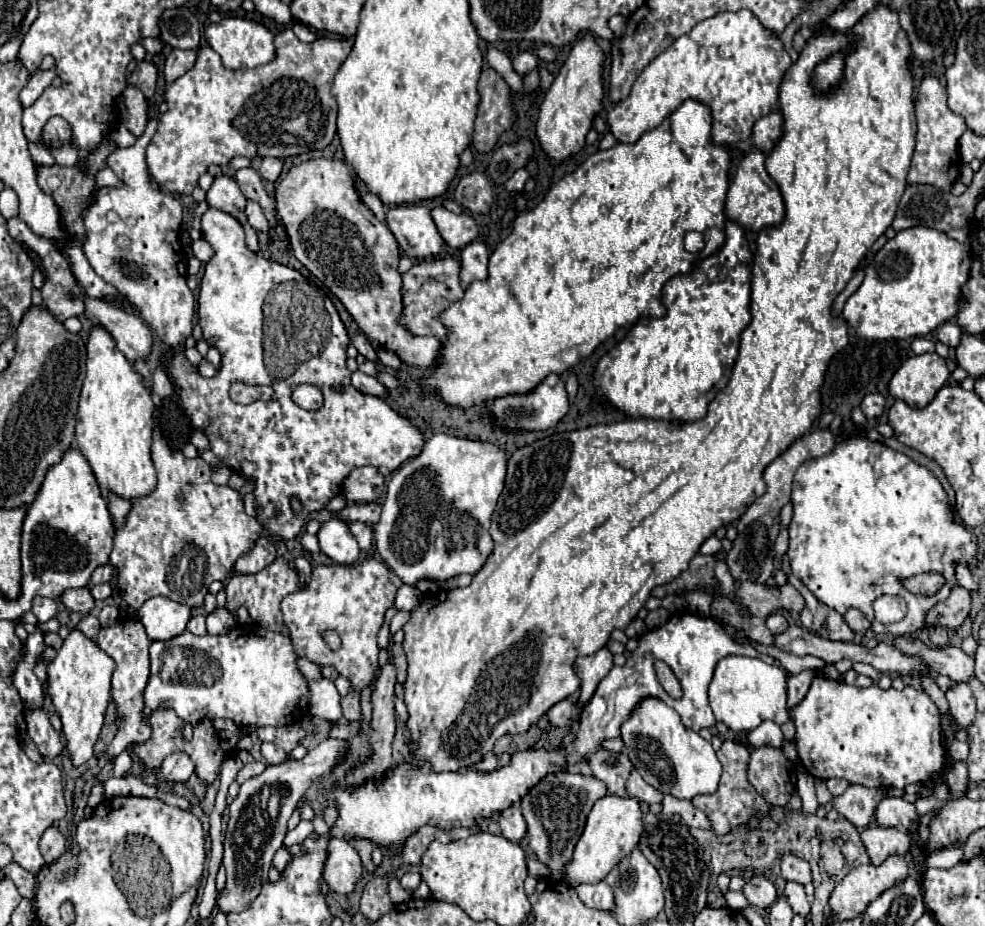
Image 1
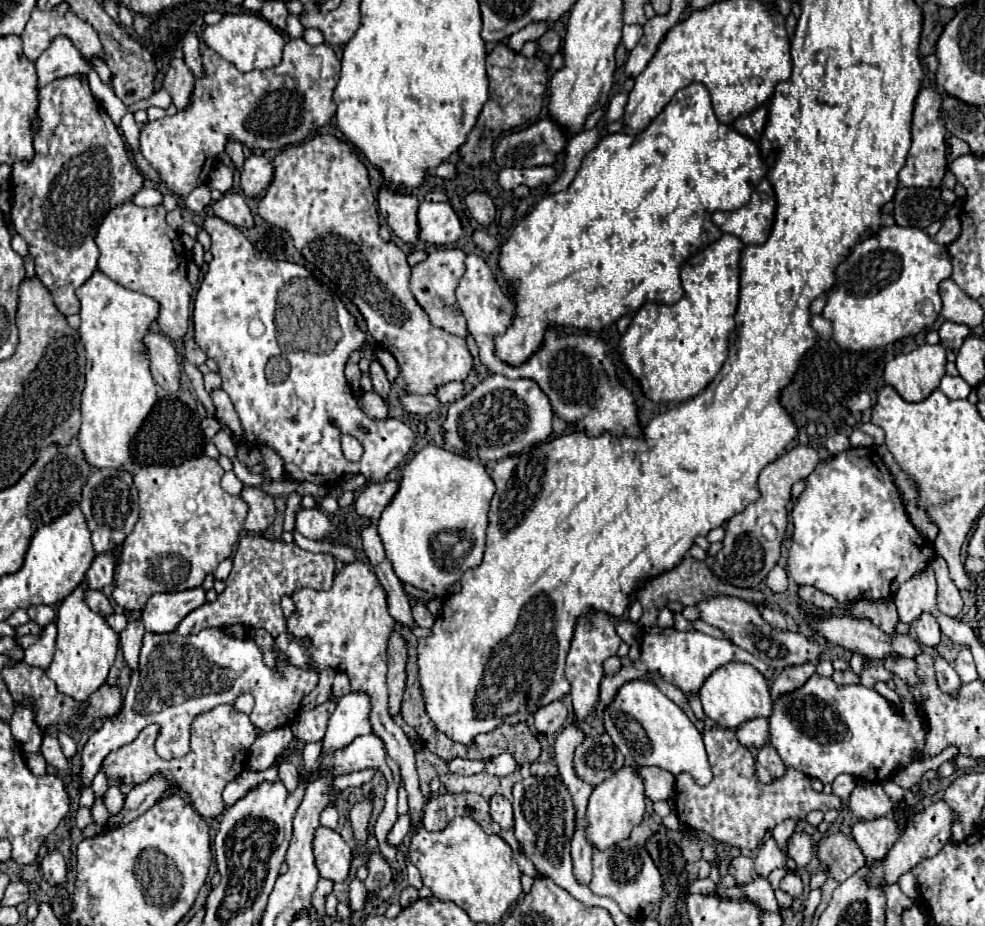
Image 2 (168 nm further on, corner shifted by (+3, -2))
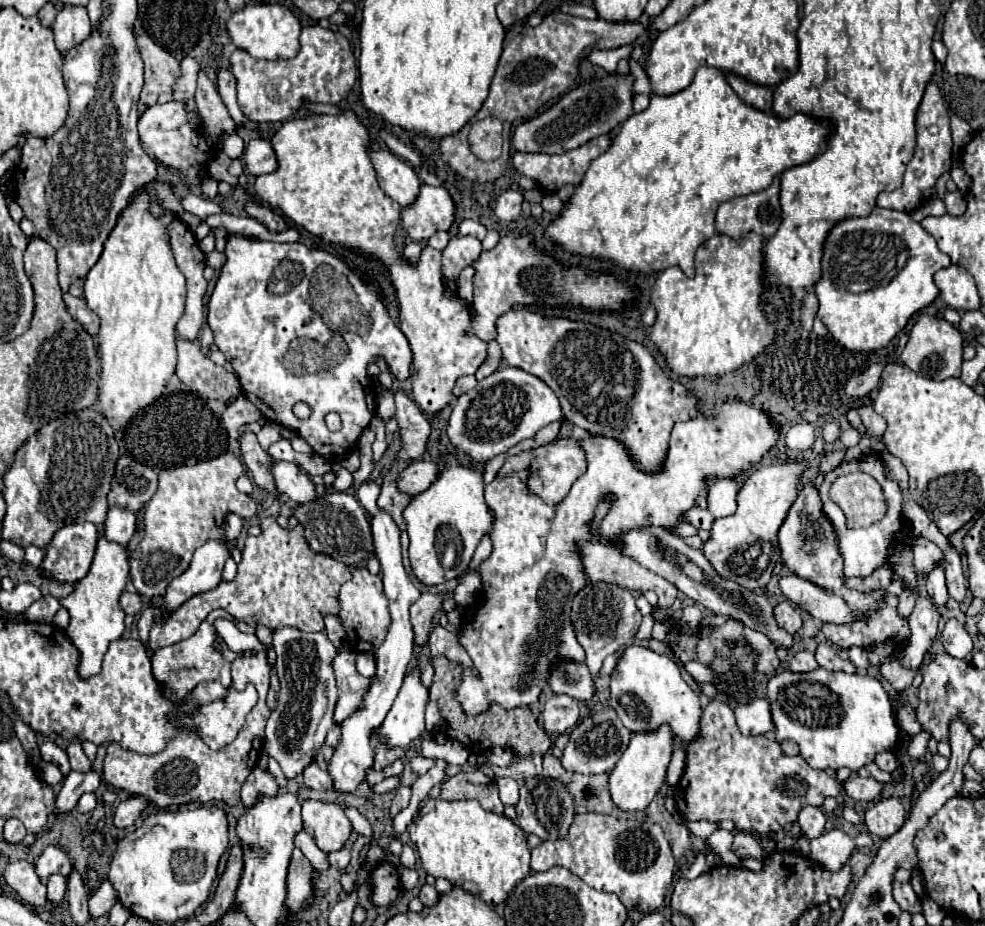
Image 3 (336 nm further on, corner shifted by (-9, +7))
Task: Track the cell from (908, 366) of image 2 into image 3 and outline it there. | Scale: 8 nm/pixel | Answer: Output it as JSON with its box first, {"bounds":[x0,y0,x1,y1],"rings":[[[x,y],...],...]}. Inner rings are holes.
{"bounds":[900,313,962,381],"rings":[[[920,313],[912,331],[910,339],[900,355],[904,365],[908,365],[914,373],[932,379],[932,381],[944,381],[948,377],[960,377],[960,365],[962,365],[962,333],[958,327],[948,323],[942,317],[932,317]]]}

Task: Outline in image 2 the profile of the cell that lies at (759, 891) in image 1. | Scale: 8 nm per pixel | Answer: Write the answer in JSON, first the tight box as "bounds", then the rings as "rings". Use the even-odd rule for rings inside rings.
{"bounds":[730,856,760,886],"rings":[[[738,856],[732,860],[730,864],[730,874],[736,878],[736,884],[738,886],[744,886],[744,884],[750,884],[754,882],[756,878],[760,878],[754,870],[754,860],[752,858],[746,858],[746,856]]]}

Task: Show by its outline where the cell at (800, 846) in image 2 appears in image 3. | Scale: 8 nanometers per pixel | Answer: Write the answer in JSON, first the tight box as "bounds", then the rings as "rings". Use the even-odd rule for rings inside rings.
{"bounds":[798,807,826,839],"rings":[[[804,807],[798,815],[798,825],[808,839],[814,839],[814,837],[824,833],[826,815],[820,807]]]}

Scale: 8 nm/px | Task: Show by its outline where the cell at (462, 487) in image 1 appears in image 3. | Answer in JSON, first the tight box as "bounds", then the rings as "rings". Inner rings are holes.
{"bounds":[404,455,494,585],"rings":[[[454,455],[442,457],[440,477],[424,493],[418,493],[404,511],[410,537],[408,557],[412,575],[422,585],[442,585],[462,575],[484,533],[490,531],[494,517],[484,501],[482,473],[468,465],[460,465]]]}

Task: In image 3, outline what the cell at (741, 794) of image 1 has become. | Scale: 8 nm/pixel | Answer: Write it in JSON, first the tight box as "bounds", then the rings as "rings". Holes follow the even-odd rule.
{"bounds":[674,697,840,835],"rings":[[[714,697],[704,709],[700,717],[700,735],[692,741],[692,745],[686,749],[686,771],[680,777],[680,783],[674,787],[674,799],[678,813],[686,821],[724,821],[732,819],[736,823],[738,831],[746,833],[758,833],[758,835],[768,835],[780,831],[784,825],[794,823],[798,819],[798,813],[808,807],[820,807],[826,797],[836,797],[840,793],[840,785],[826,775],[826,771],[812,769],[804,761],[802,755],[788,757],[784,755],[782,747],[778,741],[768,739],[766,735],[750,735],[744,737],[734,719],[732,707]]]}

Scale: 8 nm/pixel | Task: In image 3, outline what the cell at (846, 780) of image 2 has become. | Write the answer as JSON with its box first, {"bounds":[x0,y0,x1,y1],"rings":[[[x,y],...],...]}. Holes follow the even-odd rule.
{"bounds":[858,763,890,781],"rings":[[[870,763],[870,765],[862,767],[862,769],[858,771],[858,775],[860,775],[860,777],[874,777],[874,779],[878,779],[878,781],[884,781],[884,779],[886,779],[884,775],[888,775],[888,777],[890,777],[890,773],[880,771],[880,769],[876,767],[876,763]]]}

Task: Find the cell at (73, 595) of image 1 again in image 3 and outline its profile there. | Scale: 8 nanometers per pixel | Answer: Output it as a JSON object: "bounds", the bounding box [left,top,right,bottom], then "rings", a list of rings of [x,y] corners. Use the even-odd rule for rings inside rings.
{"bounds":[120,593,142,615],"rings":[[[124,593],[120,597],[120,605],[126,613],[130,615],[138,615],[142,611],[142,597],[138,593]]]}

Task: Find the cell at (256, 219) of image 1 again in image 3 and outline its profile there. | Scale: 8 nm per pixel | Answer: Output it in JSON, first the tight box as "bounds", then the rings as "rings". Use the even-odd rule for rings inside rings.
{"bounds":[244,139,278,177],"rings":[[[252,139],[244,149],[244,165],[246,165],[246,171],[254,177],[272,173],[278,167],[278,161],[270,141]]]}

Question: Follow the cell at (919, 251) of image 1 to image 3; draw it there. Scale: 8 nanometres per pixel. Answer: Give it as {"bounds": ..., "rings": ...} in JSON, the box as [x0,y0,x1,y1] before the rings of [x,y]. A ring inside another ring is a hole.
{"bounds":[812,207,950,351],"rings":[[[874,207],[868,217],[842,219],[840,223],[836,223],[836,225],[832,227],[832,231],[830,231],[830,233],[826,235],[826,239],[824,239],[822,277],[820,277],[820,281],[816,281],[814,287],[812,287],[814,293],[816,293],[816,297],[818,297],[818,303],[820,303],[820,305],[818,305],[818,319],[824,323],[824,327],[826,327],[828,333],[832,335],[832,341],[834,341],[836,345],[844,347],[844,349],[850,349],[850,351],[876,351],[876,349],[882,349],[882,347],[886,347],[886,345],[890,343],[890,339],[892,339],[896,333],[900,333],[900,331],[906,327],[908,319],[910,319],[916,311],[920,311],[922,307],[928,307],[928,305],[938,297],[940,291],[938,291],[938,287],[934,285],[934,279],[932,279],[932,277],[934,277],[934,273],[936,273],[938,269],[948,267],[948,265],[950,265],[950,257],[944,255],[944,253],[938,249],[934,237],[932,237],[930,233],[926,233],[926,231],[922,229],[922,225],[916,223],[908,213]]]}

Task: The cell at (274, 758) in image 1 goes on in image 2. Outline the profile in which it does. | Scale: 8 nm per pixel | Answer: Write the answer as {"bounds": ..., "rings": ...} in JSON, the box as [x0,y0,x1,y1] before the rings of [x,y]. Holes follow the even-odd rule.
{"bounds":[278,758,300,790],"rings":[[[282,758],[282,760],[278,762],[278,772],[280,772],[280,780],[286,784],[286,788],[288,788],[288,790],[294,790],[296,784],[298,784],[298,778],[300,778],[296,766],[294,766],[290,760]]]}

